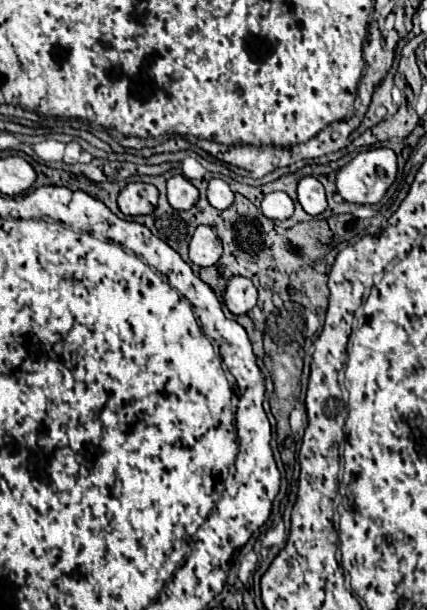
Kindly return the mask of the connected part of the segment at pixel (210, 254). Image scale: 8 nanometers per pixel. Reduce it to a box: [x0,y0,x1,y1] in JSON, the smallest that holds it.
[189,226,223,266]

